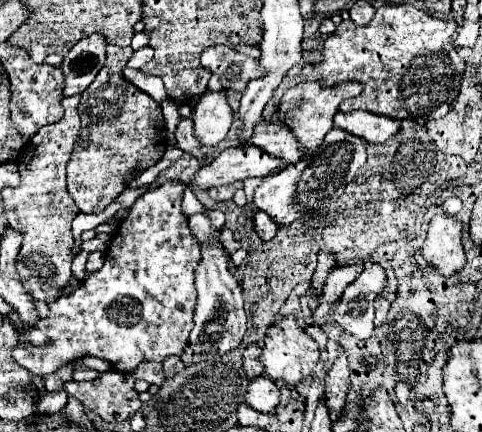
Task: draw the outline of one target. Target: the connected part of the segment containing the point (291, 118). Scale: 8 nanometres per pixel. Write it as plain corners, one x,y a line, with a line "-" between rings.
317,81
315,83
299,83
295,87
289,87
281,101
275,107
275,117
279,117
283,121
283,125
297,137
299,143
299,151
301,153
309,153
313,149
317,149
323,141
323,137
327,135
327,131
333,127
333,117
339,109
339,103
351,97
357,97
361,93
361,85
355,81
345,81
345,83
337,83
335,87
321,87

